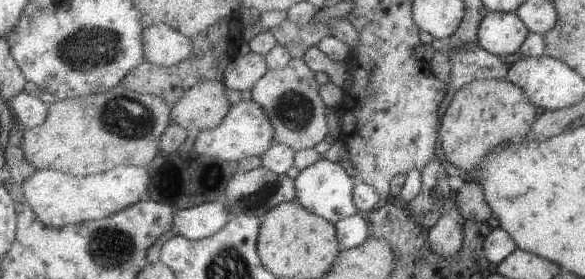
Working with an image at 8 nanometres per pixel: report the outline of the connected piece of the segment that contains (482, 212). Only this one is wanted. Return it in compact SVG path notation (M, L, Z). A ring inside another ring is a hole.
M465 182L453 196L453 201L466 221L474 219L486 222L494 216L492 206L486 202L484 188L478 183Z

